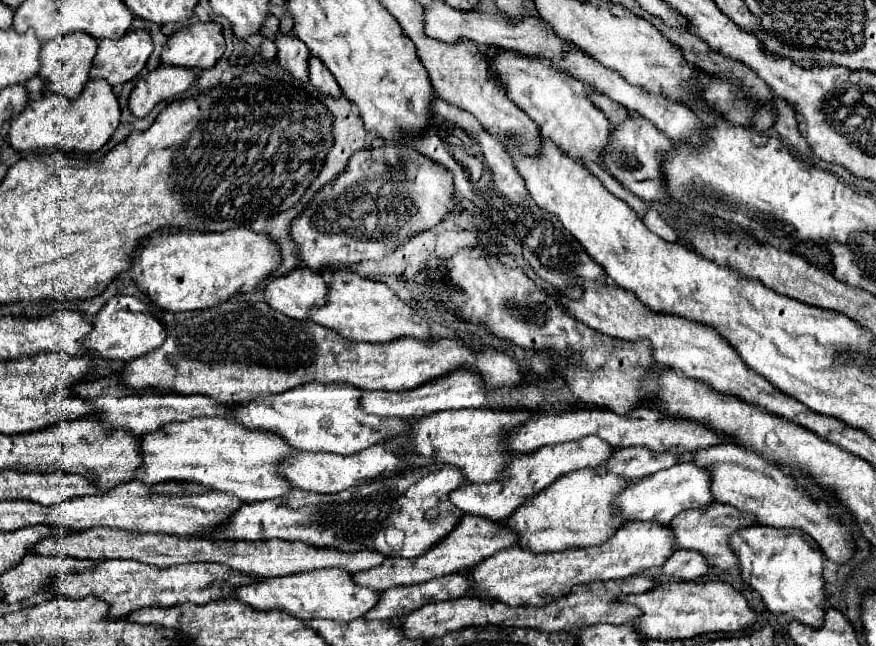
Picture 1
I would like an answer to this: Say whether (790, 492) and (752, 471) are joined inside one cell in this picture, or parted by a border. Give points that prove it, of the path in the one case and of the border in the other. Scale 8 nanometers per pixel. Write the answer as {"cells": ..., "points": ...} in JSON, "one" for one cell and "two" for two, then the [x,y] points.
{"cells":"one","points":[[766,490]]}

